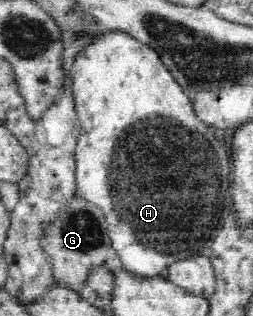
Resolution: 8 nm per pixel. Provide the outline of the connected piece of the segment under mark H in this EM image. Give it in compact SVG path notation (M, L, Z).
M101 28L85 45L75 55L68 70L68 75L72 80L71 93L73 94L74 108L79 122L82 124L81 133L75 146L77 194L82 195L90 202L94 202L94 204L98 204L102 208L102 212L106 214L113 248L118 251L123 268L144 277L159 276L170 264L174 264L178 260L196 257L194 254L208 242L210 234L214 230L218 230L222 200L226 198L226 192L230 188L231 155L228 156L228 152L222 148L222 144L218 140L204 140L204 138L208 138L208 128L204 123L196 120L196 115L191 109L191 98L185 93L185 90L178 83L178 79L170 71L170 67L162 61L162 57L152 46L139 41L133 34L130 34L130 31L118 28Z

